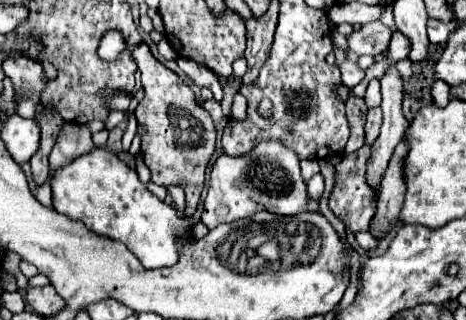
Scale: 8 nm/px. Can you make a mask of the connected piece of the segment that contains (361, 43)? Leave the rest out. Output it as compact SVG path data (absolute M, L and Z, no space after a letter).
M382 21L366 23L360 29L354 29L350 35L346 35L348 51L356 55L378 55L386 49L390 41L392 31L382 25Z

